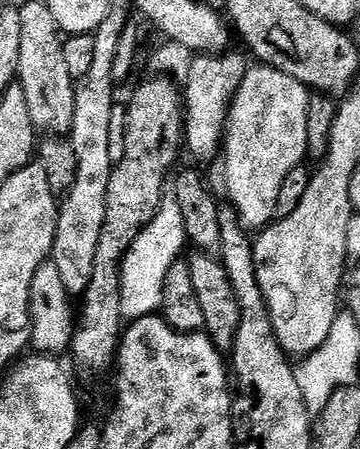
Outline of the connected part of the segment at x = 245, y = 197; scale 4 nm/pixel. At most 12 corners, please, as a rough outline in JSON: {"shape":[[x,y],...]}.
{"shape":[[247,67],[226,120],[222,184],[247,230],[307,159],[310,92]]}

